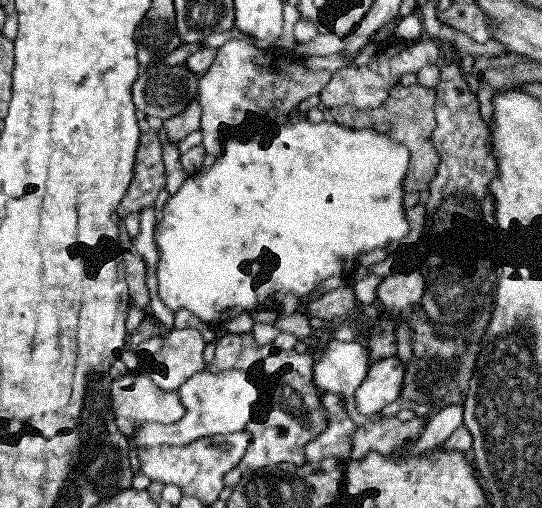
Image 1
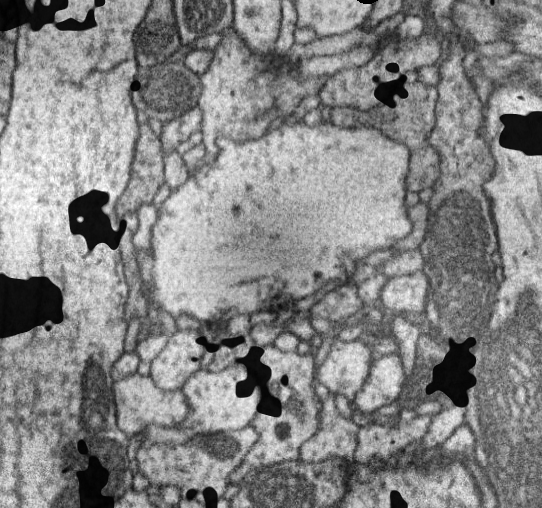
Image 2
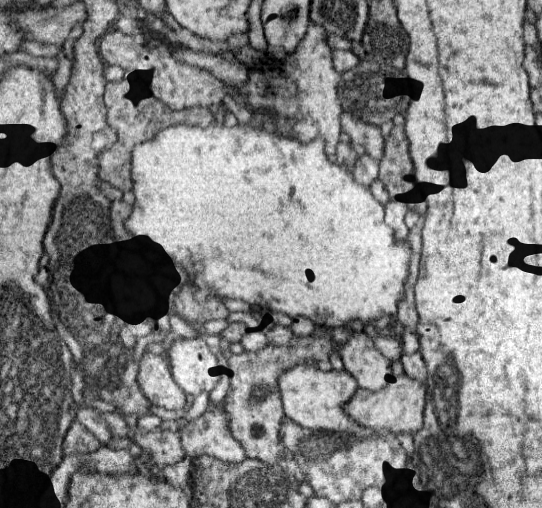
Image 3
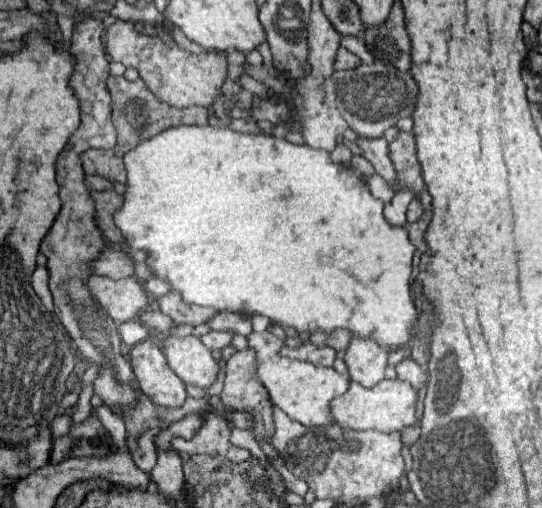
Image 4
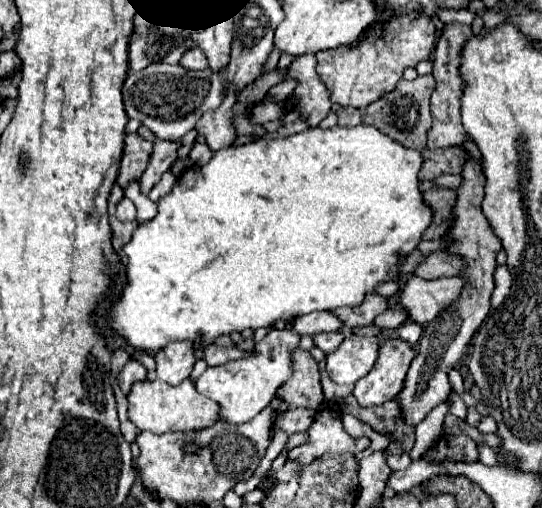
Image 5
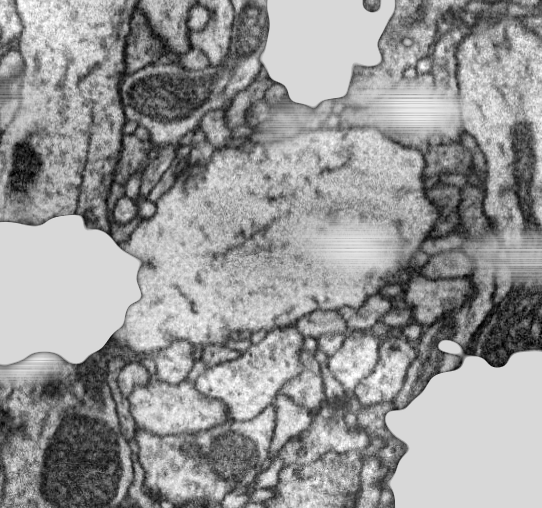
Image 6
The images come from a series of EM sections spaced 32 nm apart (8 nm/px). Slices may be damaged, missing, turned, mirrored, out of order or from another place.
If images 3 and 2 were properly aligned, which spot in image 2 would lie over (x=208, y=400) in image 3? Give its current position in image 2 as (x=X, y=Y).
(x=333, y=400)

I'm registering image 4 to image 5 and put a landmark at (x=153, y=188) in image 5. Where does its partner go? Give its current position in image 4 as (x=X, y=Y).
(x=388, y=188)

